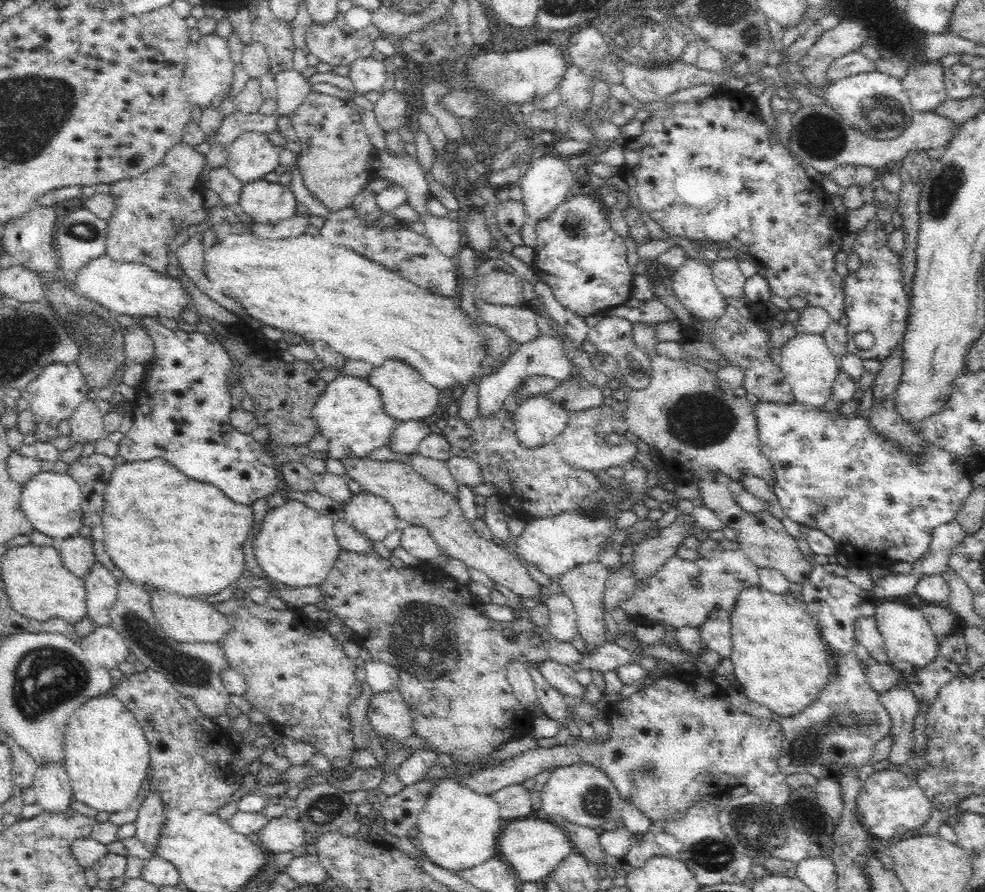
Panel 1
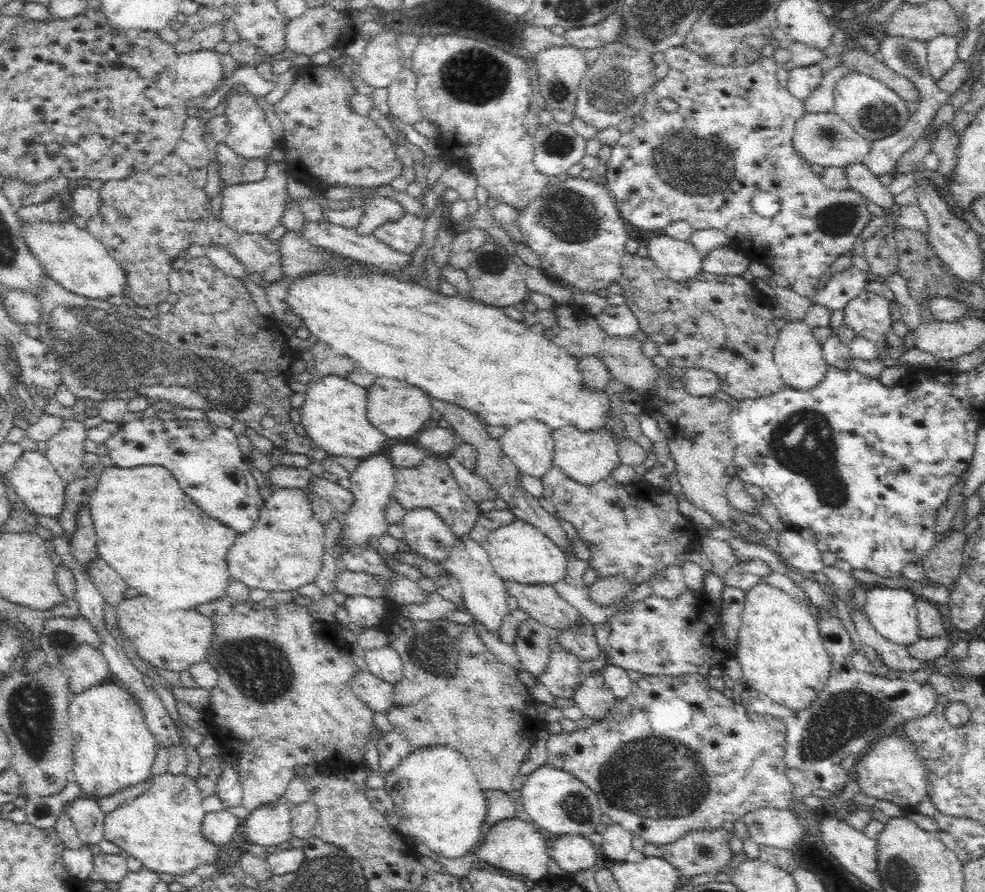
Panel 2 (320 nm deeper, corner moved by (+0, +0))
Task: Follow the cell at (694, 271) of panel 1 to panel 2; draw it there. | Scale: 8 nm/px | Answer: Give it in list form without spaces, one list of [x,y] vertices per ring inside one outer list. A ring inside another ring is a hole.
[[[665,233],[650,237],[642,244],[646,244],[648,258],[674,282],[688,282],[701,270],[704,256],[689,240],[681,241]]]

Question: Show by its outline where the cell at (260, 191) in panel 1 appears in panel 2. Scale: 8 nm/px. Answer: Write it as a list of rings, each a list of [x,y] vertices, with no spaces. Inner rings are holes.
[[[282,160],[273,161],[267,165],[266,174],[262,180],[224,188],[220,209],[222,223],[240,233],[260,233],[261,235],[278,226],[285,211],[284,190],[287,190],[286,180],[290,175],[289,171],[288,163]]]

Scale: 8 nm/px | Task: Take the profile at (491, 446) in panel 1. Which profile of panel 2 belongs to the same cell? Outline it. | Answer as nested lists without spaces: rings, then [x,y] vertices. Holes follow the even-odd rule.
[[[554,464],[541,480],[543,496],[552,502],[562,519],[572,524],[577,538],[590,550],[586,561],[598,580],[626,578],[633,590],[643,583],[650,583],[655,574],[667,566],[681,568],[684,564],[688,544],[692,542],[692,522],[680,513],[676,495],[662,492],[628,495],[624,491],[626,486],[613,477],[591,486],[580,485]]]

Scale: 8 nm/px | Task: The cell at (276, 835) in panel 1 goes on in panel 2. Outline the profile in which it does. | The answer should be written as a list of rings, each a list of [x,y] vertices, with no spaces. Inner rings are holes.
[[[277,802],[262,804],[250,811],[242,827],[241,840],[260,846],[280,846],[292,835],[289,830],[289,809]]]

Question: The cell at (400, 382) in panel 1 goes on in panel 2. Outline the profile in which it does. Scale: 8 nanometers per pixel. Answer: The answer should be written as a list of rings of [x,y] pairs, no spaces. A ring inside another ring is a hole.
[[[380,377],[366,389],[366,416],[370,424],[380,429],[380,432],[384,433],[388,439],[405,442],[404,439],[417,436],[424,422],[430,419],[430,412],[433,410],[429,401],[430,396],[418,387],[394,378]]]

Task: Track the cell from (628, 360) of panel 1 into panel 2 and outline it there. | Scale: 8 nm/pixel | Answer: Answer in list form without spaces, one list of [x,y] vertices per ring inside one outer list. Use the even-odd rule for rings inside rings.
[[[607,304],[600,313],[594,315],[600,328],[610,336],[632,336],[639,328],[638,319],[625,304]]]

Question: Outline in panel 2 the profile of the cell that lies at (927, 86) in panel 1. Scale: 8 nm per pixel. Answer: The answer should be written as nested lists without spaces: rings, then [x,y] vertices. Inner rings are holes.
[[[940,34],[927,42],[928,62],[936,82],[957,61],[958,43],[954,36]]]

